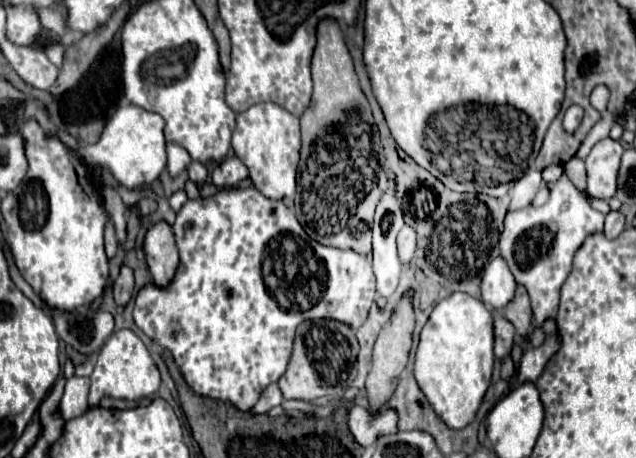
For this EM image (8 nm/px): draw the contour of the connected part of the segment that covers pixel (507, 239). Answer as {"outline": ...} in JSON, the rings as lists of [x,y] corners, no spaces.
{"outline":[[[567,175],[559,183],[549,185],[549,201],[541,207],[525,207],[505,217],[505,229],[499,239],[501,257],[513,273],[517,285],[523,285],[531,297],[535,325],[541,327],[547,319],[557,317],[559,291],[571,273],[573,257],[585,239],[593,233],[603,231],[605,215],[595,211],[587,201],[585,193],[579,191]]]}

